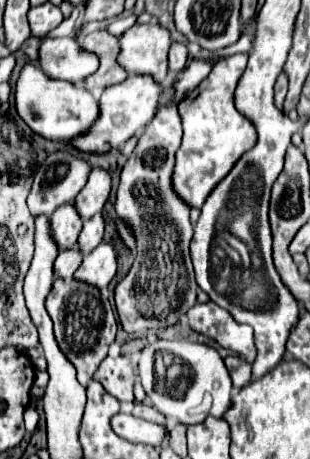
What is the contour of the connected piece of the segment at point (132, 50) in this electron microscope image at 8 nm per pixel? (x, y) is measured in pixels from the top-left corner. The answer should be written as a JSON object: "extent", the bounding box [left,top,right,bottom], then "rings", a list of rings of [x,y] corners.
{"extent":[119,22,171,84],"rings":[[[149,22],[149,24],[135,24],[131,26],[121,38],[119,38],[119,66],[123,66],[127,70],[127,74],[149,74],[155,78],[155,82],[163,84],[163,76],[167,76],[167,52],[171,46],[171,36],[169,32],[157,24],[157,22]]]}

